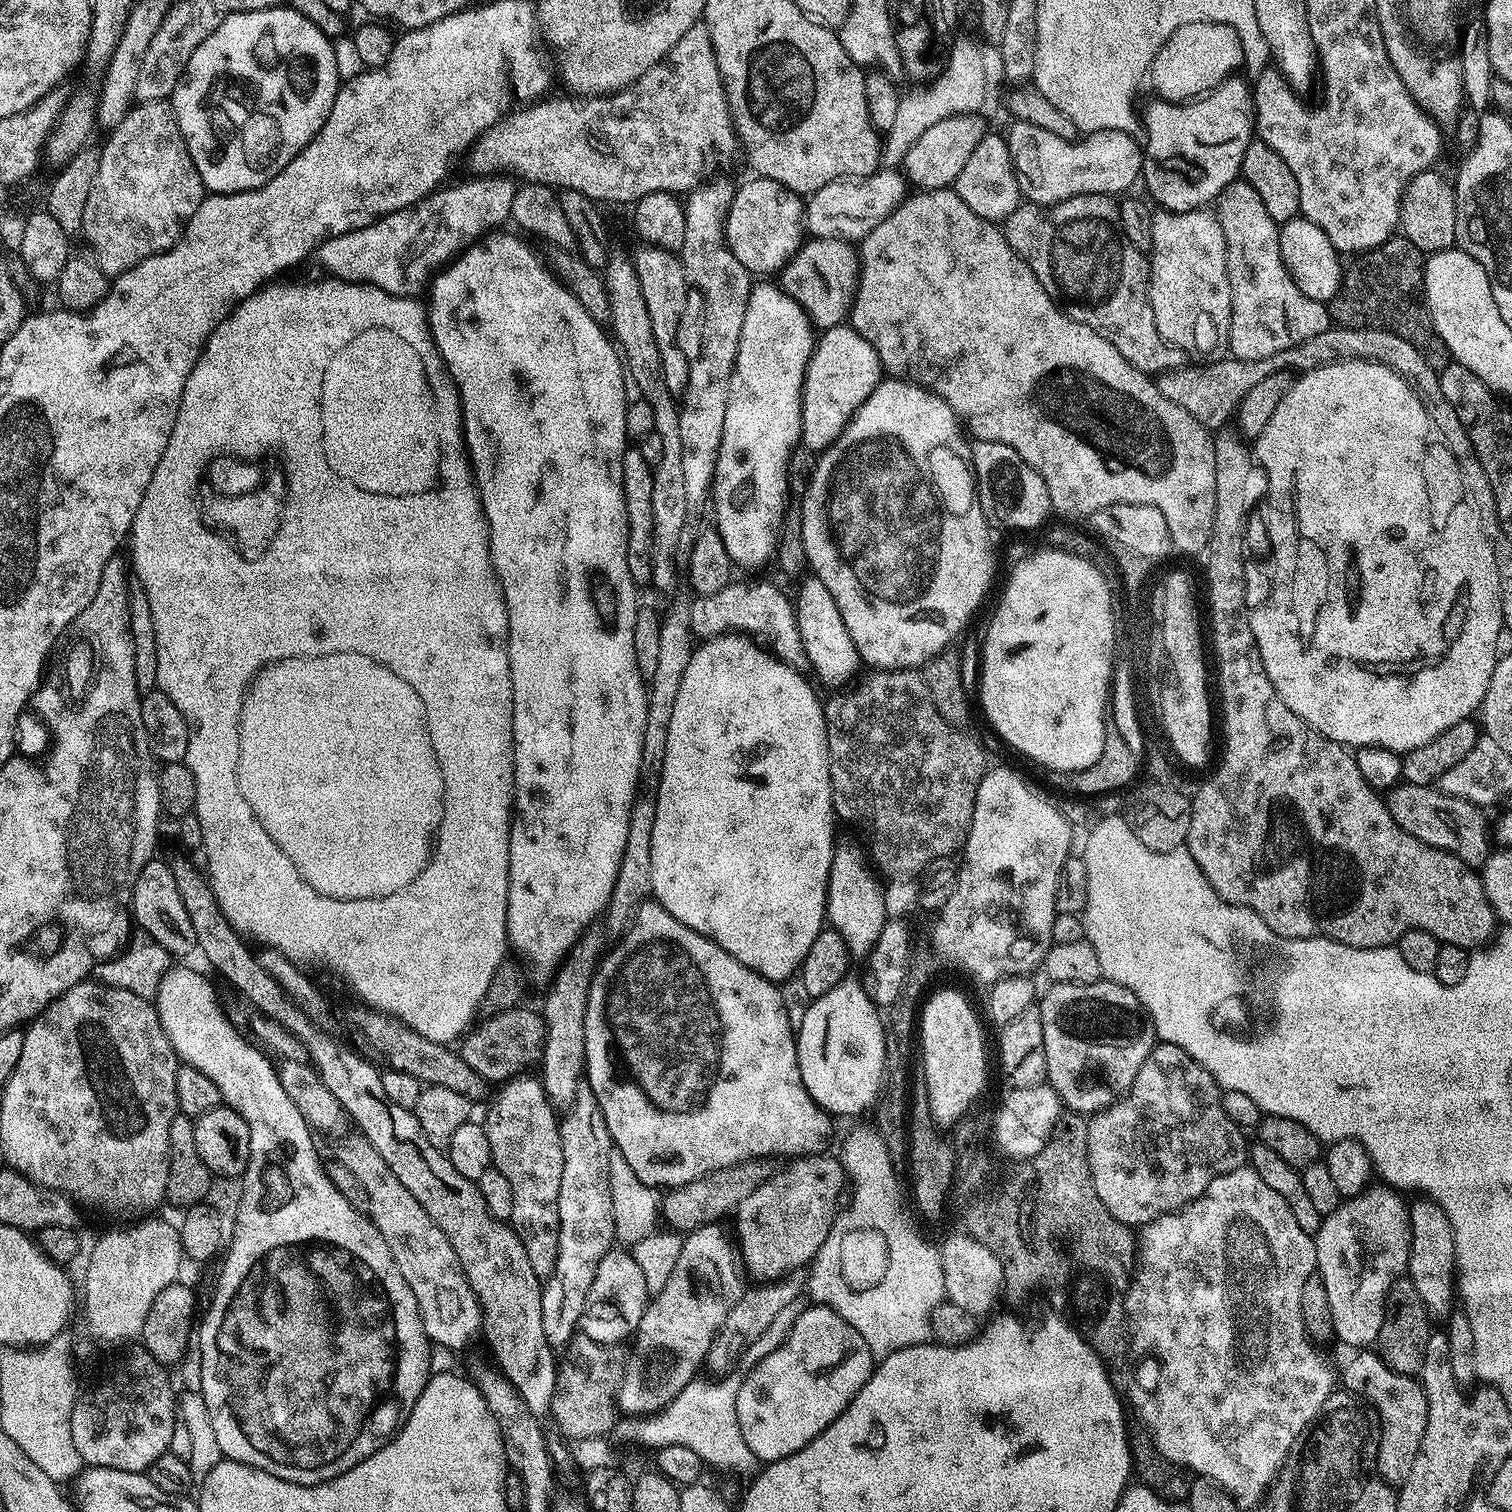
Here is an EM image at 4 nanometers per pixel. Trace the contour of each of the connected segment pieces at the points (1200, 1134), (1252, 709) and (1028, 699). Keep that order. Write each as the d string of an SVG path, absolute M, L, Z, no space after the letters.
M1157 1043L1156 1047L1150 1050L1146 1062L1142 1062L1142 1070L1138 1070L1134 1082L1128 1087L1128 1091L1123 1093L1122 1098L1116 1099L1110 1107L1095 1113L1088 1120L1088 1165L1094 1182L1094 1190L1098 1194L1098 1198L1102 1198L1102 1206L1106 1206L1106 1210L1110 1210L1110 1214L1115 1220L1122 1222L1125 1226L1146 1225L1159 1216L1179 1212L1191 1200L1197 1200L1206 1190L1206 1186L1210 1186L1210 1182L1224 1172L1245 1167L1250 1160L1250 1140L1244 1136L1247 1136L1245 1129L1234 1123L1226 1114L1222 1089L1215 1078L1190 1053L1182 1050L1182 1046Z
M1225 426L1215 433L1212 445L1214 446L1214 482L1216 483L1216 509L1214 510L1214 530L1210 534L1210 542L1206 549L1206 557L1208 556L1208 608L1212 611L1212 640L1210 636L1210 648L1216 651L1216 668L1220 671L1220 704L1218 700L1218 708L1224 711L1224 757L1220 760L1220 769L1197 790L1196 796L1191 797L1192 813L1190 814L1190 830L1188 831L1188 839L1186 841L1186 851L1194 858L1194 862L1198 862L1198 866L1202 870L1202 874L1210 882L1210 886L1220 895L1226 902L1231 904L1240 904L1243 908L1254 910L1254 914L1258 914L1258 918L1262 918L1262 922L1266 922L1266 926L1270 926L1270 930L1274 930L1274 934L1278 934L1287 940L1309 940L1315 936L1319 936L1321 940L1336 940L1340 944L1346 946L1354 946L1355 948L1386 948L1395 945L1401 938L1402 934L1406 934L1410 930L1426 930L1426 934L1434 934L1434 938L1440 941L1441 944L1453 944L1454 946L1462 946L1469 950L1479 949L1481 946L1487 945L1491 941L1494 933L1498 928L1498 921L1496 915L1493 914L1492 908L1488 904L1488 899L1484 893L1484 887L1480 881L1477 869L1475 867L1462 864L1460 859L1456 857L1453 852L1446 850L1438 850L1431 848L1422 843L1418 838L1414 838L1414 834L1406 834L1406 830L1402 830L1402 826L1398 826L1398 822L1394 822L1394 818L1390 814L1385 797L1376 789L1370 787L1366 782L1366 778L1362 778L1362 770L1358 770L1356 765L1356 757L1343 744L1337 744L1335 740L1329 740L1327 736L1315 731L1304 723L1302 718L1298 718L1298 714L1294 714L1294 710L1290 710L1290 706L1286 706L1286 702L1282 702L1276 697L1274 686L1270 682L1270 678L1266 678L1266 670L1262 666L1262 658L1258 654L1258 646L1254 642L1254 634L1248 628L1247 619L1240 611L1244 608L1244 539L1248 536L1248 515L1252 512L1252 507L1256 502L1265 497L1268 489L1268 481L1259 478L1259 470L1261 469L1261 462L1252 457L1252 452L1248 449L1249 441L1240 434L1235 427Z
M1054 554L1038 564L1021 566L1019 574L1012 576L1012 589L998 596L1000 605L988 624L984 661L980 664L980 704L993 730L1034 763L1067 774L1078 773L1098 762L1104 741L1102 717L1110 703L1106 690L1108 592L1095 575L1094 566L1087 568L1084 557L1071 560Z

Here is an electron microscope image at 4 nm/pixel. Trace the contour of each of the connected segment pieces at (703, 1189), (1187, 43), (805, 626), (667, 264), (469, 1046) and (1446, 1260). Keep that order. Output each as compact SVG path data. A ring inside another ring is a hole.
M764 1158L754 1160L743 1160L734 1166L726 1166L720 1168L716 1172L707 1172L702 1178L698 1178L694 1182L686 1182L680 1188L673 1188L667 1193L668 1196L664 1202L662 1200L662 1220L664 1220L669 1229L675 1230L680 1234L687 1234L694 1231L696 1228L701 1228L707 1224L715 1224L727 1214L735 1213L737 1206L742 1202L742 1198L748 1198L750 1194L754 1194L754 1190L758 1190L758 1186L762 1186L762 1182L766 1182L772 1177L774 1168L770 1166L769 1161Z
M1212 20L1186 23L1186 28L1182 28L1172 40L1167 40L1153 59L1156 62L1154 82L1160 88L1158 98L1172 103L1195 99L1216 88L1233 73L1232 70L1238 70L1243 59L1241 42L1232 26Z
M804 578L799 584L800 593L794 596L794 607L798 634L804 647L803 659L808 660L809 666L812 667L811 675L816 675L826 687L832 688L828 690L843 689L857 679L856 671L862 668L854 638L850 638L846 622L842 622L842 614L838 614L838 606L834 606L830 590L826 590L820 580Z
M651 246L641 247L640 253L635 253L634 263L638 274L638 286L642 286L642 298L646 298L646 311L650 314L650 326L654 329L654 342L658 342L658 354L662 358L662 378L666 378L666 390L677 398L683 397L684 387L688 385L690 378L690 356L680 349L680 344L676 341L676 335L680 332L680 319L684 316L684 307L688 304L688 292L690 285L684 276L684 268L679 259L673 253L663 252L660 248Z
M517 1006L505 1012L489 1015L485 1024L480 1024L477 1028L475 1025L463 1037L458 1048L460 1056L485 1082L492 1082L492 1080L507 1082L535 1069L543 1061L544 1017L539 1011L531 1012L524 1007Z
M1416 1198L1420 1200L1411 1201L1408 1210L1408 1221L1410 1222L1410 1254L1408 1255L1408 1266L1406 1269L1407 1279L1414 1282L1419 1296L1426 1306L1429 1317L1447 1318L1454 1311L1454 1297L1458 1292L1458 1273L1456 1270L1456 1247L1454 1246L1454 1234L1450 1226L1450 1218L1433 1200L1427 1198Z

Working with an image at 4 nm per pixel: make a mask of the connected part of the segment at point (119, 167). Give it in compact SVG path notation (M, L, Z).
M148 100L128 109L118 126L107 133L108 141L100 148L98 174L86 202L82 236L92 247L91 259L109 278L121 276L154 254L162 254L178 243L184 234L188 219L202 206L206 189L186 150L182 130L178 130L176 116L168 100Z

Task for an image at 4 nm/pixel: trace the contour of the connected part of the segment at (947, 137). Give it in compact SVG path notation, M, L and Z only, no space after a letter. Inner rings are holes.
M969 114L943 118L925 130L906 154L902 170L908 182L917 189L947 188L955 185L958 174L966 167L966 158L986 135L983 115Z

